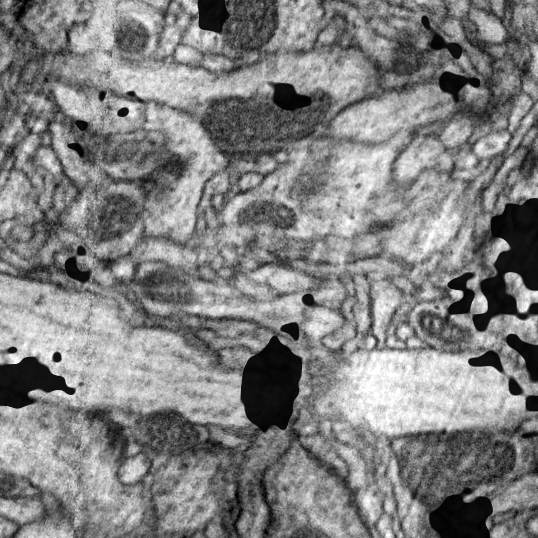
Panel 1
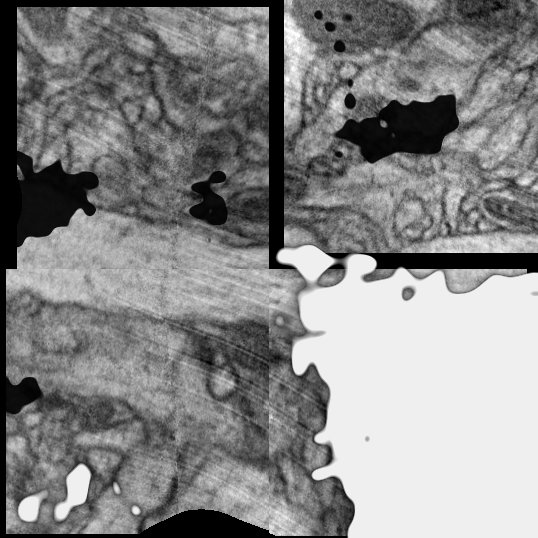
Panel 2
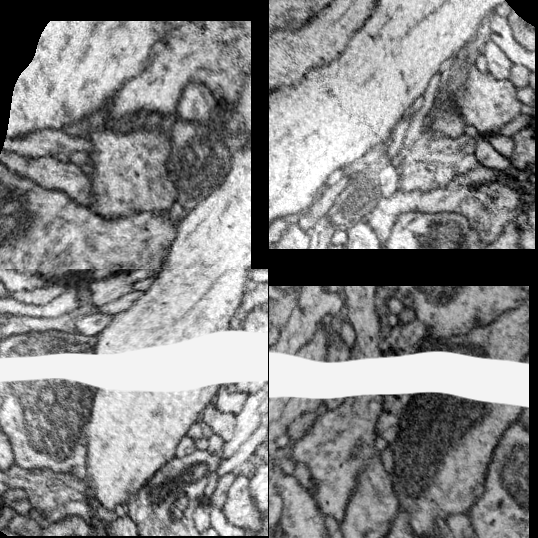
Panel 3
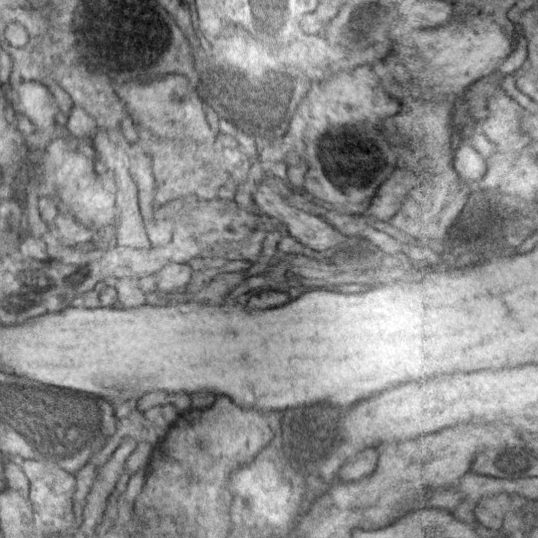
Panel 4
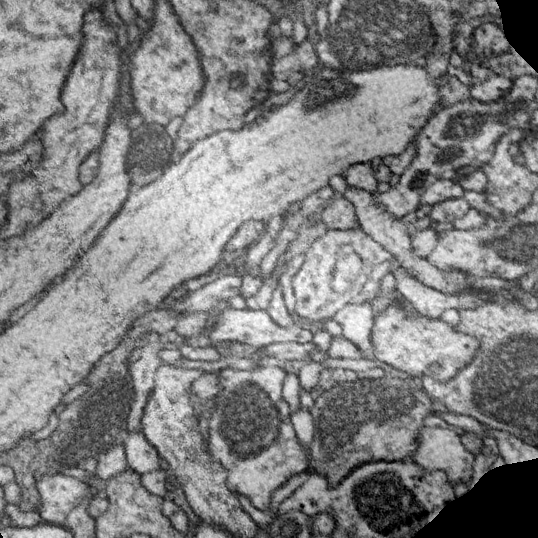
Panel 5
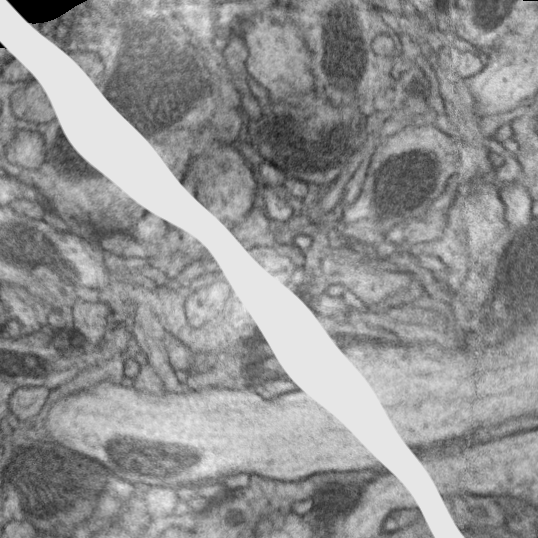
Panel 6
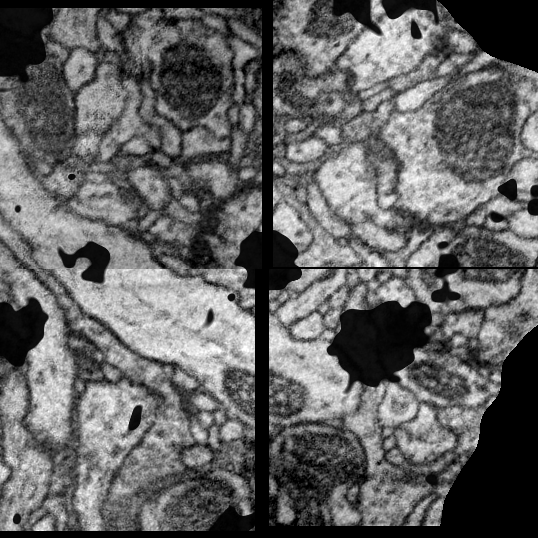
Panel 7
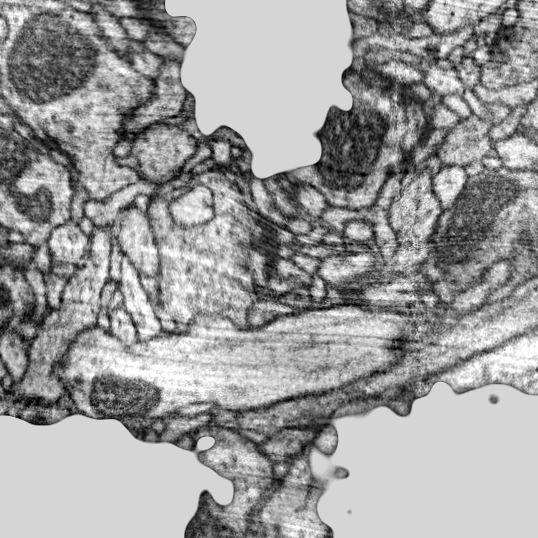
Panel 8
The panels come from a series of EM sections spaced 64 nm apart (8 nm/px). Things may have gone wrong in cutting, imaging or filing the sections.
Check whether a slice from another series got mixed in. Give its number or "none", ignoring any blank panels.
none

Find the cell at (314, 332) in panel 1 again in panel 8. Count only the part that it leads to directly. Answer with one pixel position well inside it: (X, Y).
(134, 233)

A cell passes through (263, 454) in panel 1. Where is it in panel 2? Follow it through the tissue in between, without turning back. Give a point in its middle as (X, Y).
(317, 457)

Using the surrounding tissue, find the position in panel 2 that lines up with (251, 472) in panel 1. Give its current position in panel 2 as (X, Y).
(311, 387)

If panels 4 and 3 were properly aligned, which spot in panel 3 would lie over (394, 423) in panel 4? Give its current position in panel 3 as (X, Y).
(245, 101)

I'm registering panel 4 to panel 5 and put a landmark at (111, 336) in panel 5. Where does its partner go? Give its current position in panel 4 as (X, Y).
(439, 288)

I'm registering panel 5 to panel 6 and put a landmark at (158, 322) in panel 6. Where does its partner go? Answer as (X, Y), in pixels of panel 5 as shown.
(378, 232)

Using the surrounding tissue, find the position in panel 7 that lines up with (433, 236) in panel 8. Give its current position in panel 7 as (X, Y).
(68, 127)

